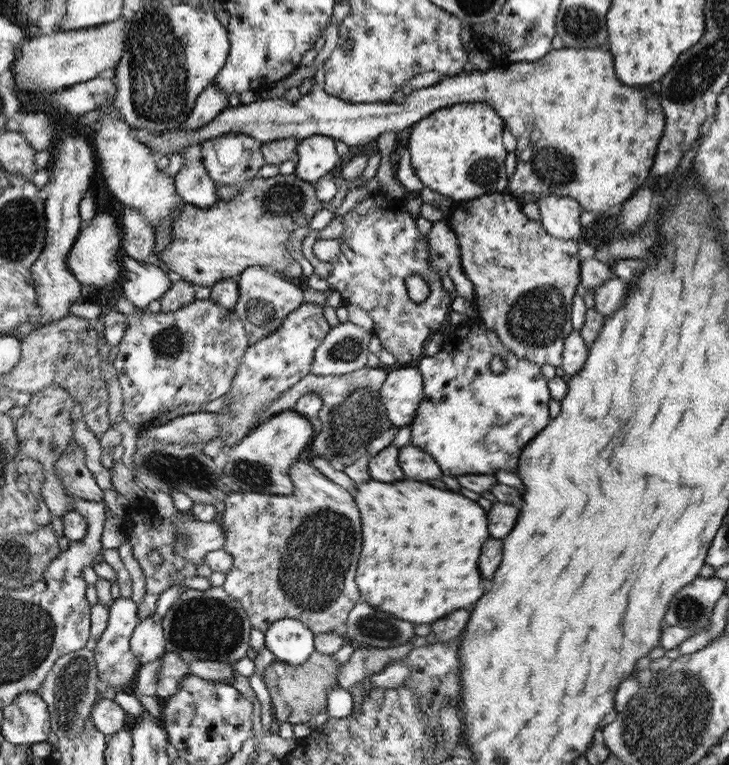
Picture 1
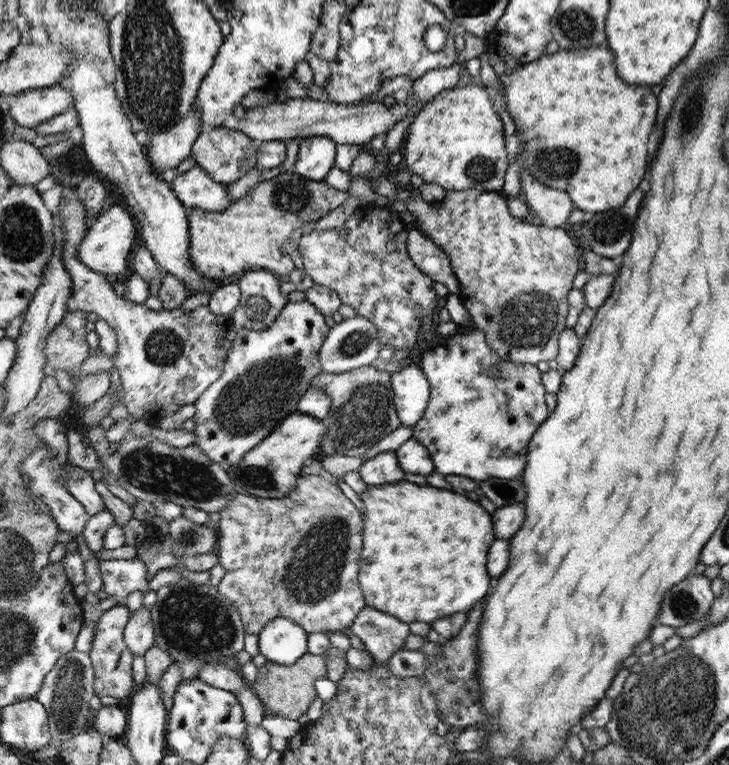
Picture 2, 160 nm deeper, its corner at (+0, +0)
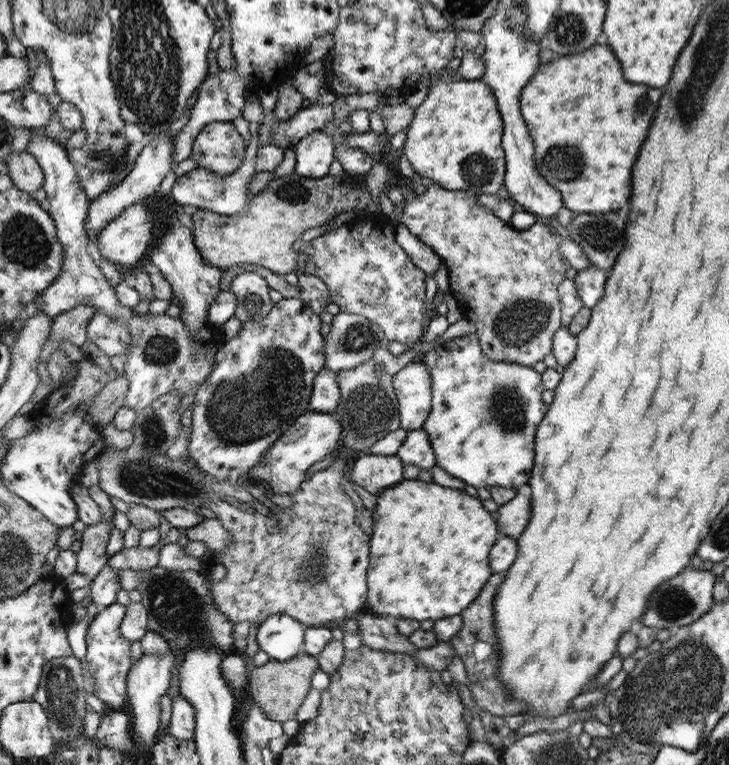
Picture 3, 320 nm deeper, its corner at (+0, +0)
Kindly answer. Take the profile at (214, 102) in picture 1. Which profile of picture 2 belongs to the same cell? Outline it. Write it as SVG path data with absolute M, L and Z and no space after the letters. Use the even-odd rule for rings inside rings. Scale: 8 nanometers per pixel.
M190 111L178 124L153 133L147 155L155 172L161 176L168 169L176 169L180 162L191 156L192 145L203 131L199 114Z

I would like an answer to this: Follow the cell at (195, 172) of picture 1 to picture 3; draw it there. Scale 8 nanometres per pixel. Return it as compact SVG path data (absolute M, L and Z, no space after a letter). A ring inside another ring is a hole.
M250 142L248 151L246 151L246 160L241 164L234 174L225 177L218 177L216 174L207 171L203 165L199 166L192 172L179 176L170 191L170 196L179 205L192 205L198 209L206 209L208 211L220 214L220 215L238 215L248 209L248 203L253 198L248 191L254 169L254 156L257 154L259 144L256 142Z

